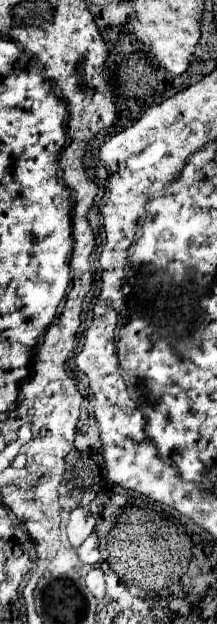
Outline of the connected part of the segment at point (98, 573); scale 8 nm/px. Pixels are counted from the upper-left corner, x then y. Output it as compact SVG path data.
M91 569L87 575L87 589L93 593L95 599L103 599L105 595L105 577L101 569Z

